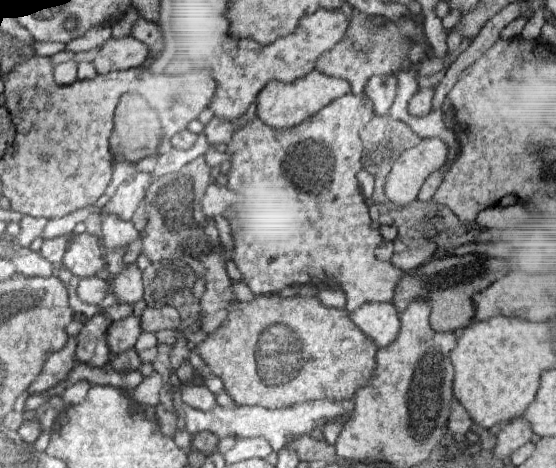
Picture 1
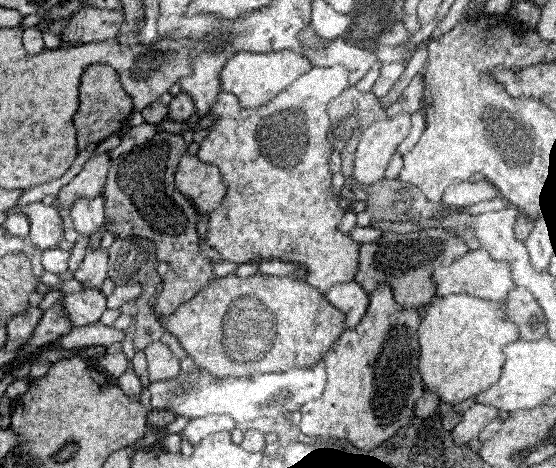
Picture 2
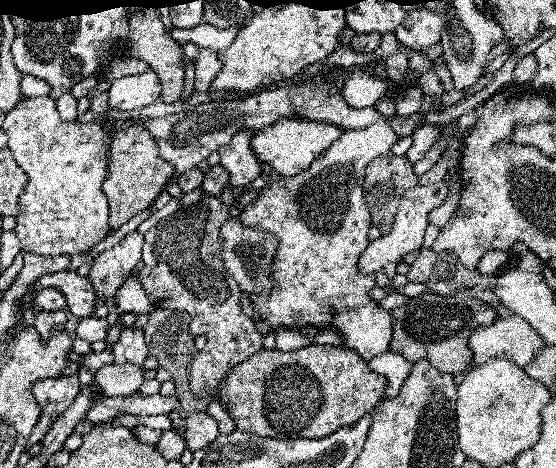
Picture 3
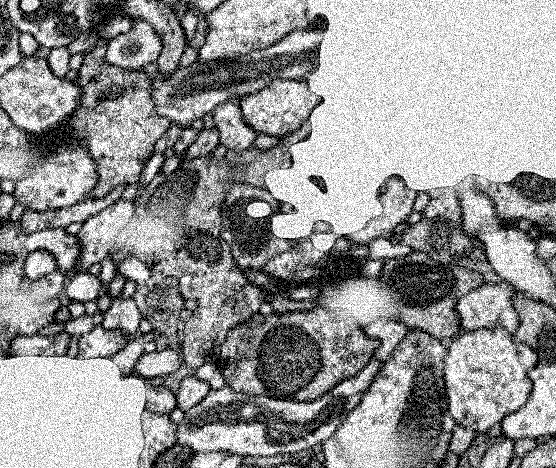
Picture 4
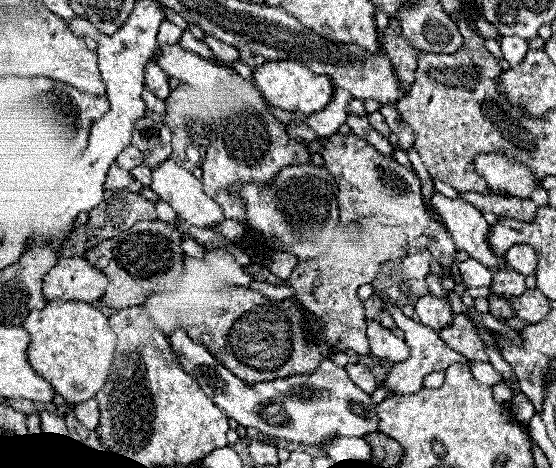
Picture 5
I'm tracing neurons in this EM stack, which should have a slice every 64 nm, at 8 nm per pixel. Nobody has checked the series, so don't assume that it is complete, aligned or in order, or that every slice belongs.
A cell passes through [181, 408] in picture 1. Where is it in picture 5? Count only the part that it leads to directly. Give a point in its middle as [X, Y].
[312, 409]

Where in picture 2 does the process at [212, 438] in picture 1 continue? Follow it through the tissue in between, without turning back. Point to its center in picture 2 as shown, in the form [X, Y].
[159, 419]

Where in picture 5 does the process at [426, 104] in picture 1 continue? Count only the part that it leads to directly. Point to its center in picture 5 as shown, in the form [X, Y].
[154, 78]

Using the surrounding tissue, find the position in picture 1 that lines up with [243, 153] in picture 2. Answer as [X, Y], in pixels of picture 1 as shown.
[274, 180]

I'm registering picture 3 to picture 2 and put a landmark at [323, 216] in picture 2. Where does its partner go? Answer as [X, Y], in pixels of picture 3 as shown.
[362, 281]

